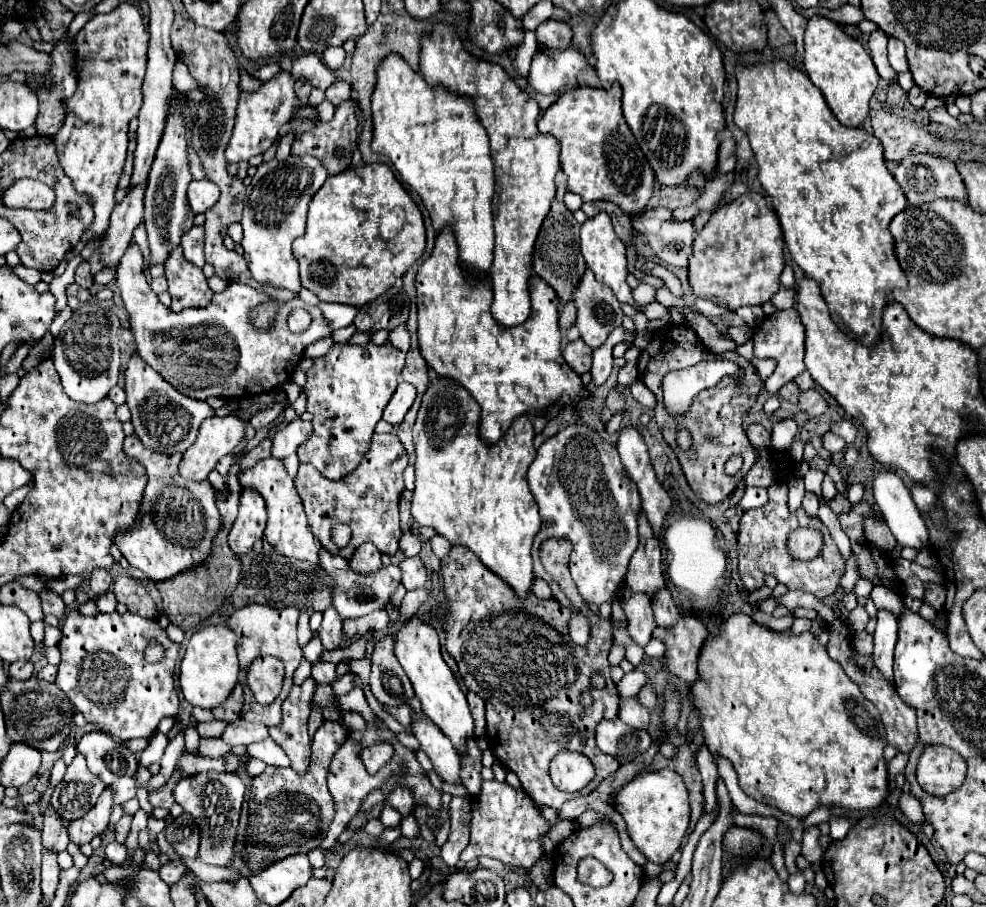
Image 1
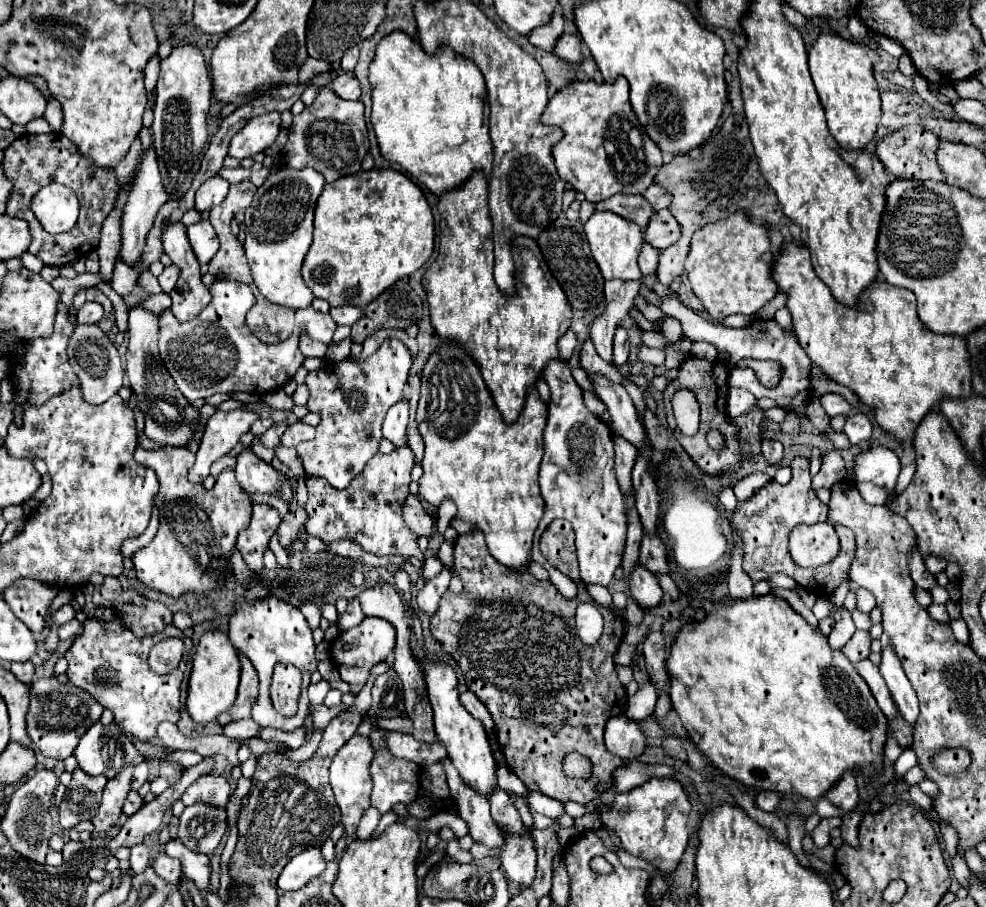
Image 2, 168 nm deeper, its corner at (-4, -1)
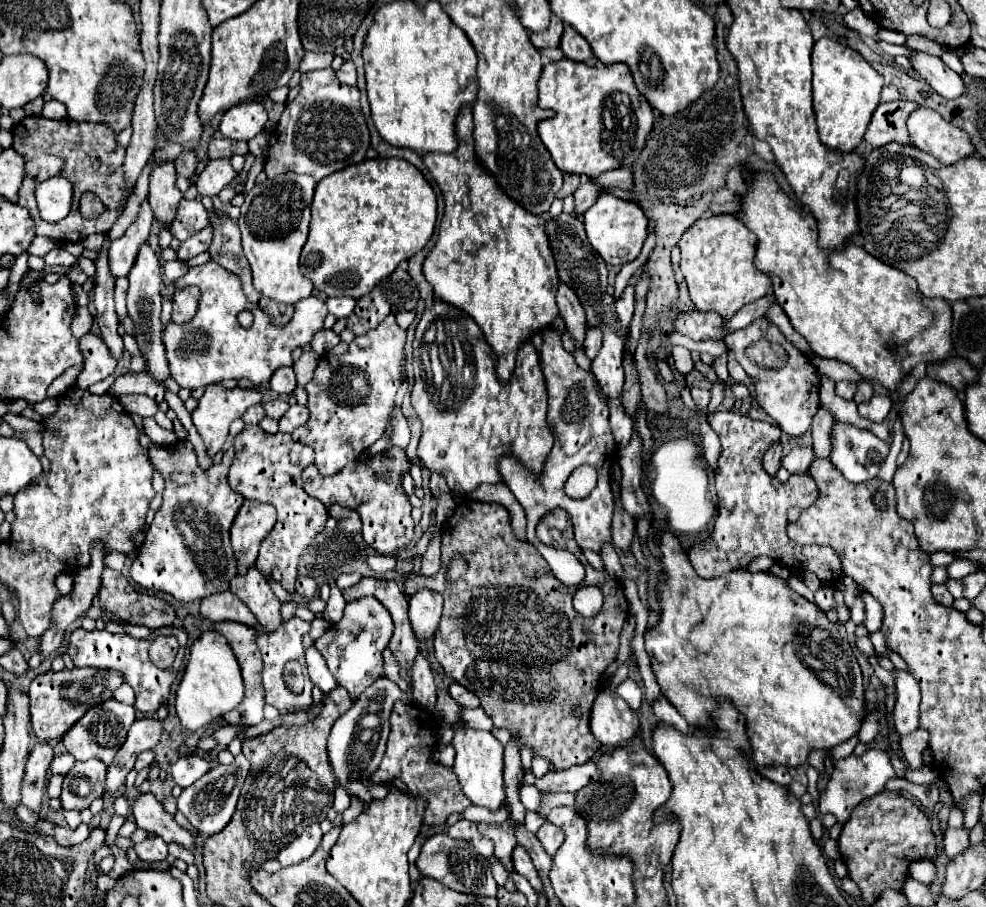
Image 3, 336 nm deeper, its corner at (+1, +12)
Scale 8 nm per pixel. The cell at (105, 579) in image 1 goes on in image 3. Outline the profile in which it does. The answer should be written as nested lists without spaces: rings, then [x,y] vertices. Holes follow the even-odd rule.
[[[105,568],[103,576],[101,576],[101,590],[99,590],[99,600],[101,600],[101,608],[107,612],[113,612],[119,616],[119,620],[123,620],[125,624],[135,624],[135,626],[147,626],[147,628],[161,628],[167,624],[173,624],[177,620],[177,610],[165,602],[163,598],[157,598],[155,594],[149,594],[148,591],[142,592],[135,590],[129,580],[115,570]]]

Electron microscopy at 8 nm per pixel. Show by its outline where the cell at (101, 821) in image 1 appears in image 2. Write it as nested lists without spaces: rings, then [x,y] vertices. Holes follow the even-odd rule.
[[[130,765],[128,769],[122,769],[122,773],[118,773],[114,779],[108,781],[104,795],[102,795],[102,801],[100,801],[100,807],[98,807],[98,813],[92,819],[92,823],[96,825],[96,833],[104,833],[116,825],[116,821],[122,813],[124,799],[130,791],[132,769],[134,767]]]

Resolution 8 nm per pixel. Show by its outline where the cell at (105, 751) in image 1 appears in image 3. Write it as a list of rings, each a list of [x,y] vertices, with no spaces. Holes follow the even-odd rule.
[[[107,700],[95,708],[91,708],[83,720],[79,720],[79,724],[75,724],[75,728],[71,728],[71,732],[67,732],[67,736],[63,738],[63,744],[67,748],[69,754],[75,756],[75,760],[89,760],[89,758],[97,758],[101,762],[105,762],[107,766],[113,762],[117,750],[123,746],[125,736],[131,728],[131,724],[135,722],[135,708],[129,704],[121,704],[117,700]]]

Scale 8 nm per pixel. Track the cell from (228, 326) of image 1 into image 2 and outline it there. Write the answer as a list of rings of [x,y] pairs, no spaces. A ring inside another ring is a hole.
[[[216,279],[210,285],[210,293],[212,301],[208,307],[188,323],[180,323],[170,311],[160,315],[160,355],[180,393],[184,393],[188,401],[206,399],[214,393],[248,391],[264,395],[280,389],[294,377],[304,361],[304,355],[298,349],[302,331],[316,341],[324,341],[326,345],[332,343],[336,323],[330,313],[320,313],[312,306],[298,309],[295,311],[296,331],[282,343],[266,345],[246,325],[246,313],[254,305],[254,295],[248,285]]]

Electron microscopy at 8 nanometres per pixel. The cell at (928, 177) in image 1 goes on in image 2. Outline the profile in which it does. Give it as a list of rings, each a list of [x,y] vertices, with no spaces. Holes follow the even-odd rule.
[[[908,125],[890,135],[878,137],[876,139],[876,157],[882,161],[890,177],[910,177],[910,179],[920,179],[920,181],[926,181],[926,179],[946,181],[936,163],[936,155],[934,155],[936,147],[938,147],[938,137],[932,131],[924,129],[922,125]]]

